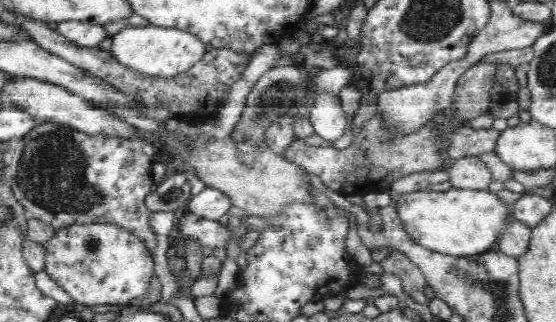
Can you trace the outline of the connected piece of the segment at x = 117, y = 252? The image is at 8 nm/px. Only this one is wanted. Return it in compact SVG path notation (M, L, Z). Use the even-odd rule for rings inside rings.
M82 224L55 231L55 236L43 243L44 271L77 303L89 305L124 305L144 295L155 273L154 256L146 244L132 232L114 224Z

